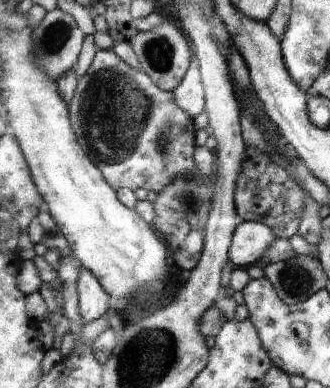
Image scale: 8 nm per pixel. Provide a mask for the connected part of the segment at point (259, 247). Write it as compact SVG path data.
M245 220L233 233L229 258L237 267L249 269L261 263L261 257L276 238L273 229L269 229L268 225Z

